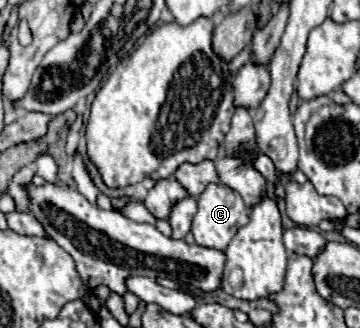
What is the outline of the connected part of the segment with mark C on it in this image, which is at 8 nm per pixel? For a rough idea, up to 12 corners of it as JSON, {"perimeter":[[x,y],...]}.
{"perimeter":[[225,184],[197,198],[195,242],[227,248],[251,210]]}

